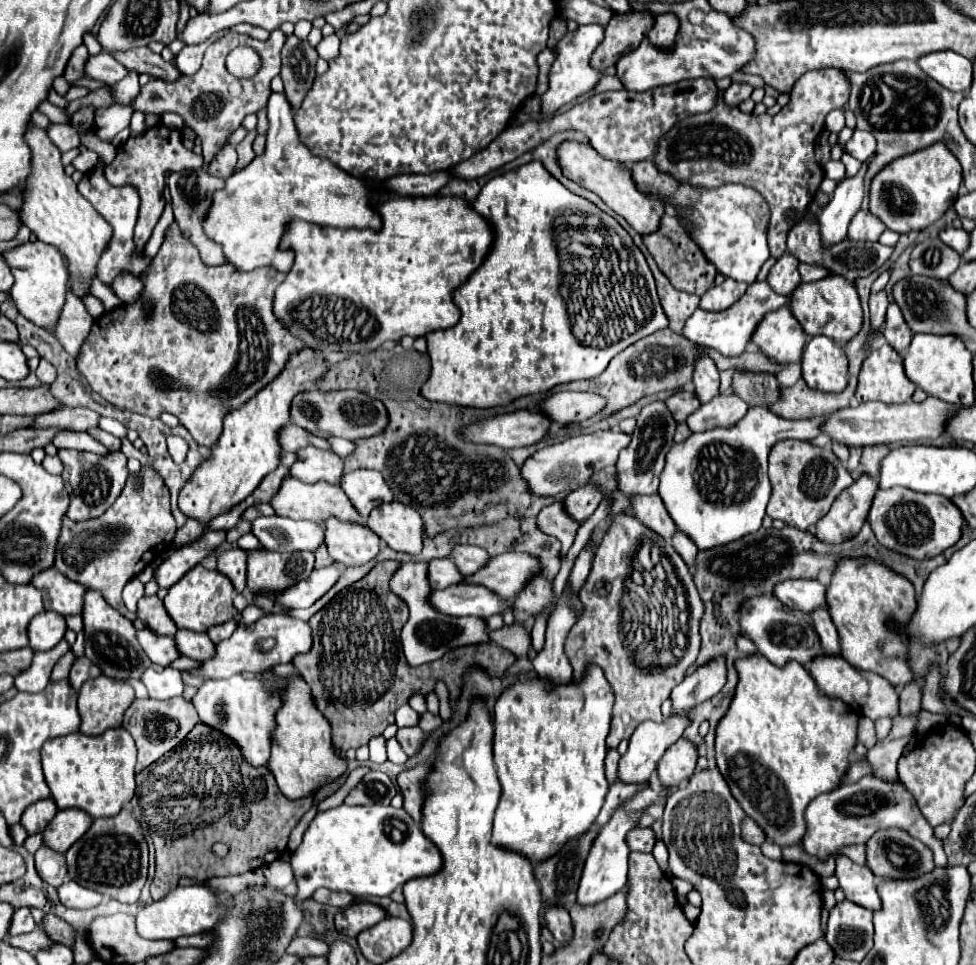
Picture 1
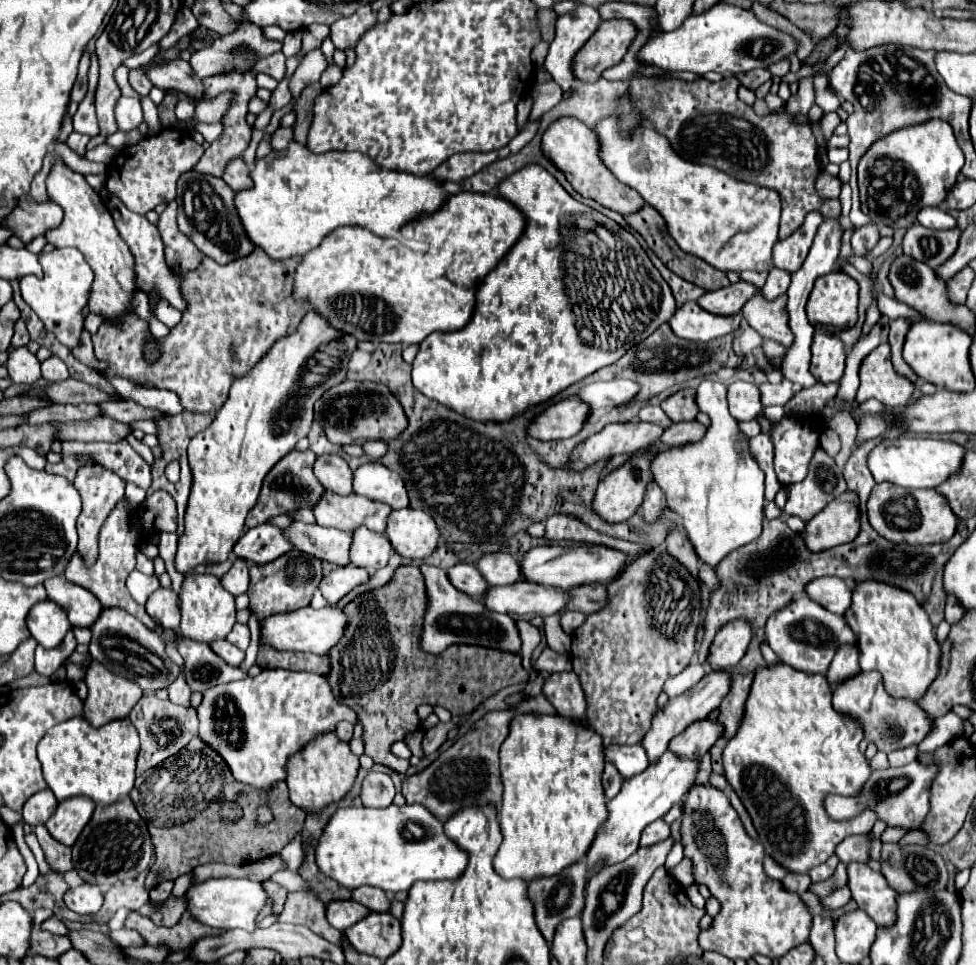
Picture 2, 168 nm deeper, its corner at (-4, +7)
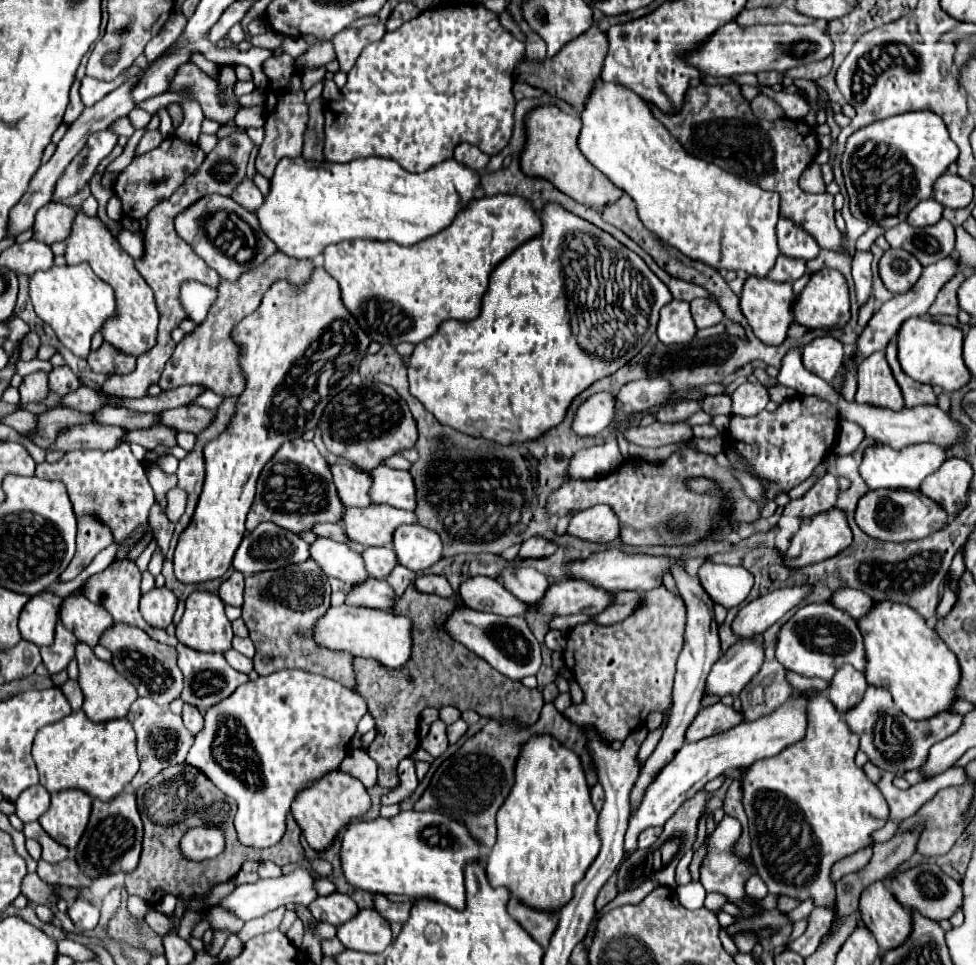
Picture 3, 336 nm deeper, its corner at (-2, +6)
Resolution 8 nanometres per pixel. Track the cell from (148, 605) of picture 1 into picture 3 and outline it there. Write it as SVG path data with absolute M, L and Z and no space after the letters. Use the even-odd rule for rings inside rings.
M153 588L141 598L141 614L155 628L167 628L177 608L177 596L169 588Z

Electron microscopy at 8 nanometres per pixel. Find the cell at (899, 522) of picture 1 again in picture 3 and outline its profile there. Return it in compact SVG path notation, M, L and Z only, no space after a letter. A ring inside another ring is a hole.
M881 488L869 490L857 504L855 520L859 528L883 542L909 542L931 536L933 532L947 526L947 514L923 492L899 490L899 488Z

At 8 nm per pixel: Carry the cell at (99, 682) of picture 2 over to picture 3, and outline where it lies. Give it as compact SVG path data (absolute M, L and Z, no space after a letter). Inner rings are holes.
M78 642L75 649L75 657L79 662L79 686L85 694L83 712L89 716L91 722L107 722L115 718L125 718L129 706L137 700L137 690L129 680L125 680L111 662L103 662L95 658L92 648L85 642Z

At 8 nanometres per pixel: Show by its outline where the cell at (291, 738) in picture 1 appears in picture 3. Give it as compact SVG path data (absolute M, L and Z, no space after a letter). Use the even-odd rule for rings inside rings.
M333 770L333 772L327 772L321 780L315 780L311 786L303 788L295 796L295 800L291 804L291 812L293 812L293 818L297 820L297 824L301 826L303 836L307 838L309 846L317 852L323 852L333 842L335 834L345 824L349 824L353 818L365 814L369 810L369 806L371 806L371 800L367 796L365 786L349 772Z

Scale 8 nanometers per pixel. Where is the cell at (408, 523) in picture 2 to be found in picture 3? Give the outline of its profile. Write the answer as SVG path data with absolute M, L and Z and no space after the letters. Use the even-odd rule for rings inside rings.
M403 524L393 534L393 548L403 564L409 570L425 570L433 566L441 554L441 538L437 532L421 524Z

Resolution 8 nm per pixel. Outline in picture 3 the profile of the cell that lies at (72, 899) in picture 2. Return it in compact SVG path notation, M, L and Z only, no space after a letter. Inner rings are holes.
M77 898L69 910L67 910L69 918L73 920L73 924L81 930L81 932L89 932L97 926L99 922L99 908L93 906L89 900L83 900L83 898Z

